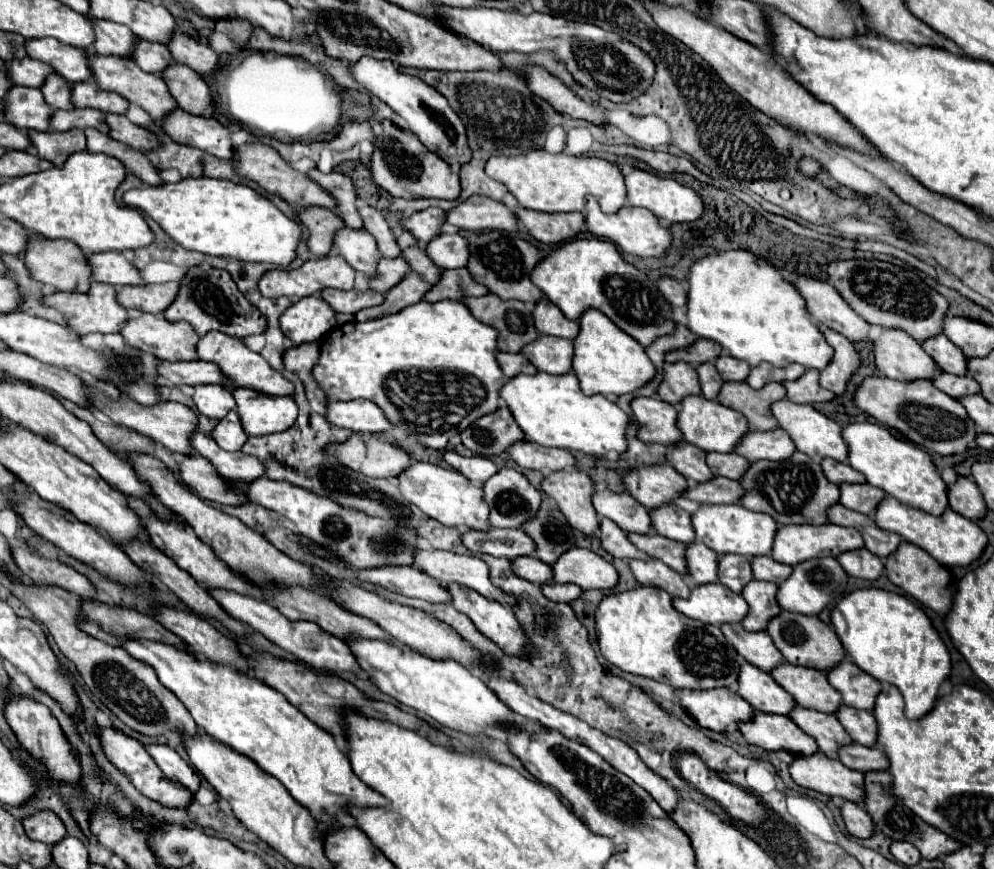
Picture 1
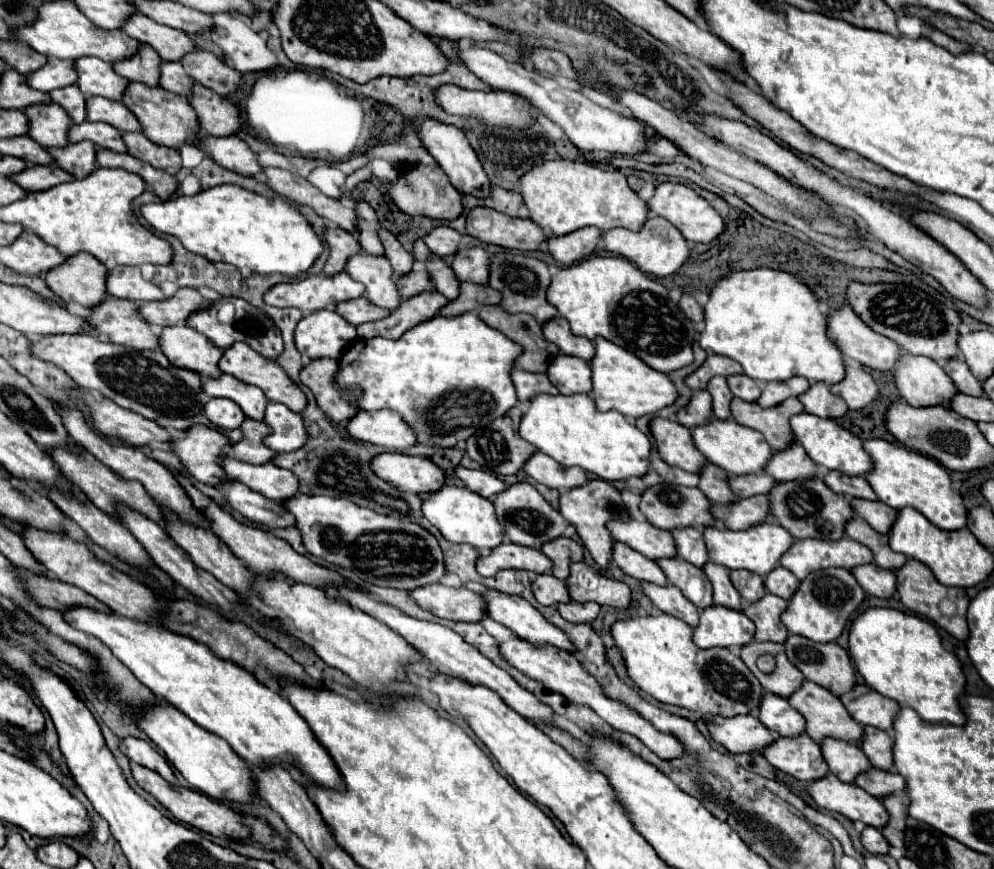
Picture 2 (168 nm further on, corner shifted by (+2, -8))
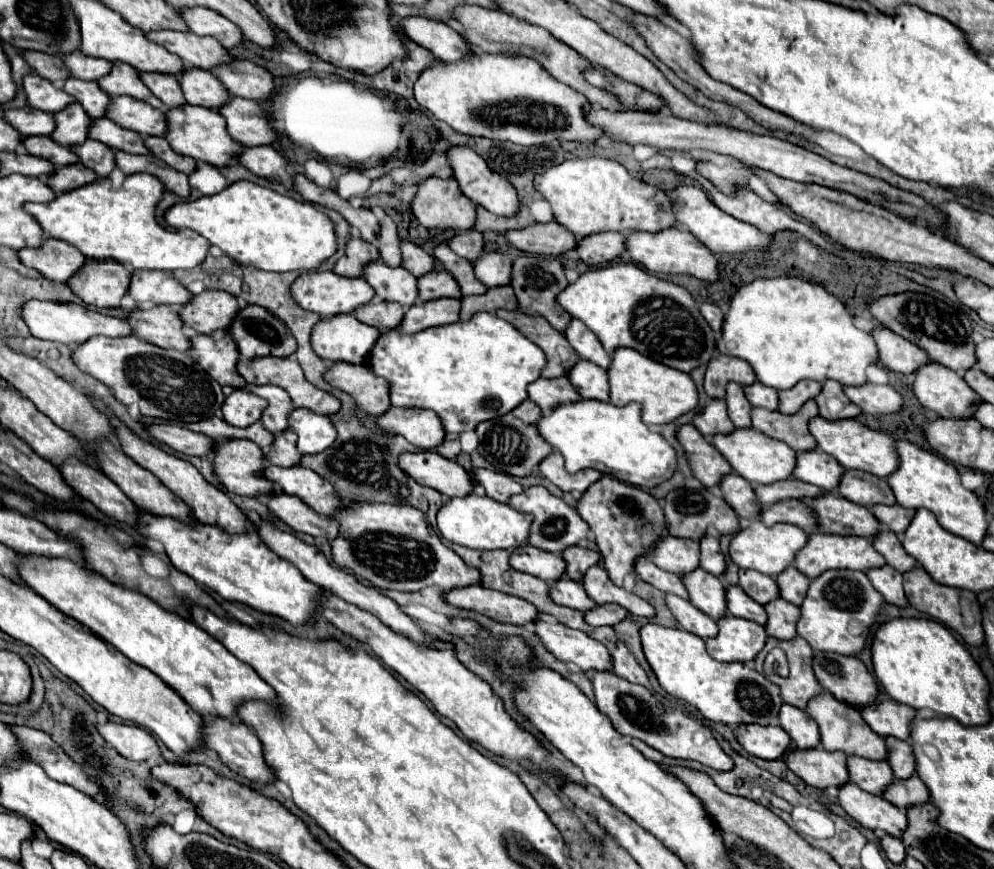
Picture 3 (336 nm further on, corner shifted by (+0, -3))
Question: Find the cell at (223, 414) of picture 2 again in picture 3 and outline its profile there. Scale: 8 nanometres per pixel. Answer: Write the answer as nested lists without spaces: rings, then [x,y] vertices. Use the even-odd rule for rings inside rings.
[[[237,389],[225,399],[221,411],[229,425],[249,427],[261,419],[263,405],[267,405],[267,401],[255,397],[255,393],[247,393],[247,389]]]

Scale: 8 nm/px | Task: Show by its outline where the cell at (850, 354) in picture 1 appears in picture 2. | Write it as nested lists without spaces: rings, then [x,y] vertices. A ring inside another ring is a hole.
[[[847,366],[845,378],[841,382],[833,384],[831,392],[835,396],[843,398],[851,410],[861,410],[863,406],[867,406],[877,396],[879,388],[873,382],[869,372],[865,372],[861,368]]]

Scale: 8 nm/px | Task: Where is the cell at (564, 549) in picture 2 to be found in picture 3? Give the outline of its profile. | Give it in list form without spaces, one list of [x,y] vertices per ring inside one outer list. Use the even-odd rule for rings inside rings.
[[[569,547],[563,551],[563,559],[567,563],[567,575],[573,581],[581,581],[583,573],[599,563],[599,553],[591,551],[591,549],[583,549],[583,547]]]

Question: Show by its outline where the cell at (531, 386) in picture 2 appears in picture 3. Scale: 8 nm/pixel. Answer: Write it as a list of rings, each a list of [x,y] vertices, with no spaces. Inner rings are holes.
[[[541,377],[533,381],[527,391],[529,391],[529,399],[537,403],[543,411],[551,411],[563,403],[575,403],[581,399],[567,377],[559,377],[559,379]]]

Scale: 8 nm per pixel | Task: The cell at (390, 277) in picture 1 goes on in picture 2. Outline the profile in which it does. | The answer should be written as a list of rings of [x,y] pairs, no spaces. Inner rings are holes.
[[[411,270],[409,274],[403,274],[397,278],[397,290],[399,290],[401,298],[411,298],[411,296],[421,294],[425,290],[433,290],[433,284],[429,282],[427,272]]]

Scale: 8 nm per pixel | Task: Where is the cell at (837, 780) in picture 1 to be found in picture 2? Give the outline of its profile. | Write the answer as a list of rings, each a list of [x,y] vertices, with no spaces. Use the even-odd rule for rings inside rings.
[[[831,772],[825,778],[809,782],[807,790],[819,808],[839,812],[849,820],[859,820],[875,828],[887,824],[887,810],[875,796],[867,794],[857,784],[841,782]]]

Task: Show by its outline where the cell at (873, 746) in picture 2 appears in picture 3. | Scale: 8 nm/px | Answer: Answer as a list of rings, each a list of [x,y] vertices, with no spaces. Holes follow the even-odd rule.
[[[887,737],[887,751],[889,751],[889,765],[897,779],[907,779],[915,775],[915,757],[913,749],[907,741],[899,741],[895,737]]]

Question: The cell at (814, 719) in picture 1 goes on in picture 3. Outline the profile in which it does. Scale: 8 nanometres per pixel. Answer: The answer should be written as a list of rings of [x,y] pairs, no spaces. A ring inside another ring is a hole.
[[[849,757],[849,775],[855,785],[871,795],[883,795],[883,789],[895,781],[887,761],[869,761],[863,757]]]

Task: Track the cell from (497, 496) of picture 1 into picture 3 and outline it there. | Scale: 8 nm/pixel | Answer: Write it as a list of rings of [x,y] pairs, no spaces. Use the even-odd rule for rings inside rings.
[[[541,485],[529,487],[523,493],[511,497],[509,505],[517,511],[535,515],[535,521],[531,525],[531,537],[529,537],[529,545],[533,545],[533,547],[539,547],[539,549],[551,551],[551,553],[563,553],[567,547],[585,545],[581,541],[587,541],[587,537],[589,537],[589,525],[581,519],[581,515],[573,507],[569,507],[563,499],[551,495]]]

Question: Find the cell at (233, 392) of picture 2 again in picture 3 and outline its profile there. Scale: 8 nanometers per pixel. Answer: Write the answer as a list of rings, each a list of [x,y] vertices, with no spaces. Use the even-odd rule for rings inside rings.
[[[247,385],[247,389],[269,401],[269,405],[261,417],[267,431],[281,433],[283,429],[289,429],[287,413],[291,413],[291,409],[295,409],[295,407],[293,407],[291,397],[283,389],[279,389],[277,385]]]

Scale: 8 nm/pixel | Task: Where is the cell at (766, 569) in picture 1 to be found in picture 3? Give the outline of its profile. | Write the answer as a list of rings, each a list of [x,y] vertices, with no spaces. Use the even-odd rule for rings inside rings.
[[[793,565],[785,569],[777,577],[777,585],[781,589],[781,597],[793,605],[801,605],[803,597],[807,595],[807,585],[811,583],[809,577],[805,577],[801,571],[797,571]]]

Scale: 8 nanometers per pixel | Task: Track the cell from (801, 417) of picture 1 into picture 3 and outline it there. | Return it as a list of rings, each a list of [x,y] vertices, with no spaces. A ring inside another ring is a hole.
[[[815,417],[809,423],[811,435],[817,439],[819,449],[833,455],[845,469],[861,469],[877,477],[889,477],[899,467],[899,457],[895,453],[895,439],[883,431],[873,431],[857,419],[839,419],[827,421],[823,417]]]

